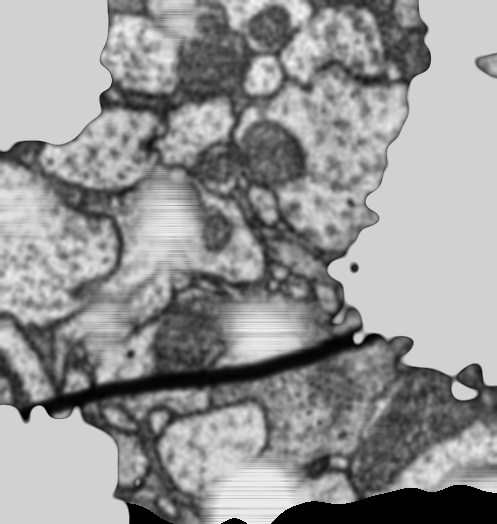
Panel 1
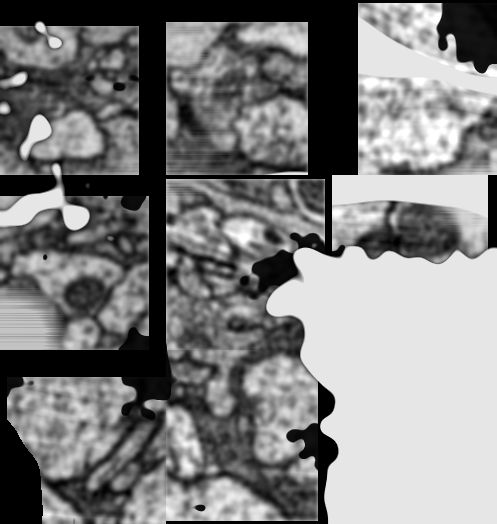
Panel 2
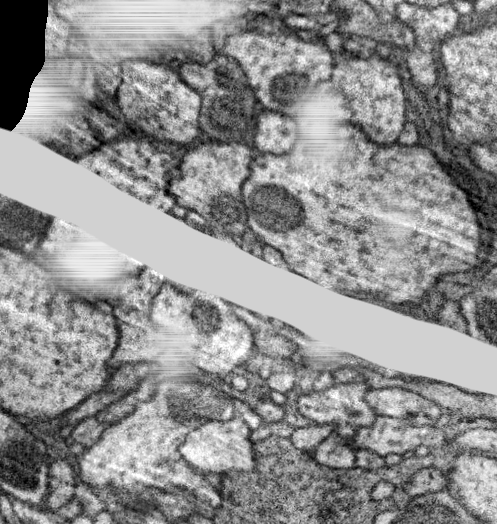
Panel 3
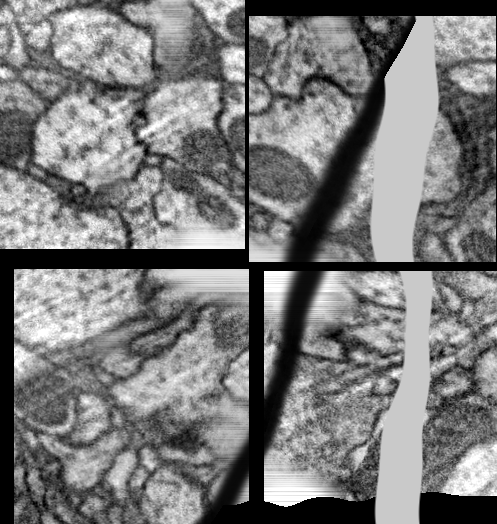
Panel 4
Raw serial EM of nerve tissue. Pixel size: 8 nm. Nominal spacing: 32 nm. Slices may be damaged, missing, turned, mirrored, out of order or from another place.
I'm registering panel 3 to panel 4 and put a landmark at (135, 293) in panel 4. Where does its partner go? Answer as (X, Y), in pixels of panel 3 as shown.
(104, 368)

